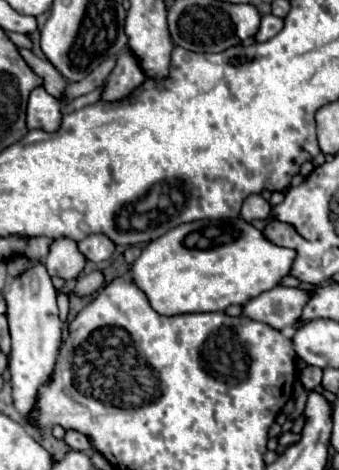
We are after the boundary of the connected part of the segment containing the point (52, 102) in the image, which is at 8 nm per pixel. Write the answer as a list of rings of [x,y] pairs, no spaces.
[[[34,87],[28,99],[26,109],[26,125],[28,129],[46,129],[56,131],[62,115],[60,115],[60,101],[50,97],[44,87]]]

